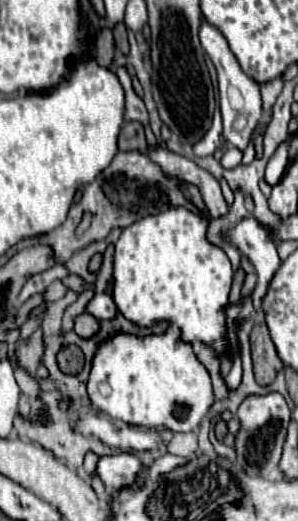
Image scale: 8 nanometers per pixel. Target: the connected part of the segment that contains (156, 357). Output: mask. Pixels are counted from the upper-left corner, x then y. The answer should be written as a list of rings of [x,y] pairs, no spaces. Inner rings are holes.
[[[178,328],[146,336],[114,332],[108,340],[100,342],[92,358],[88,398],[94,408],[114,422],[166,428],[170,432],[194,430],[214,402],[208,370],[196,358],[192,344],[180,340]]]

